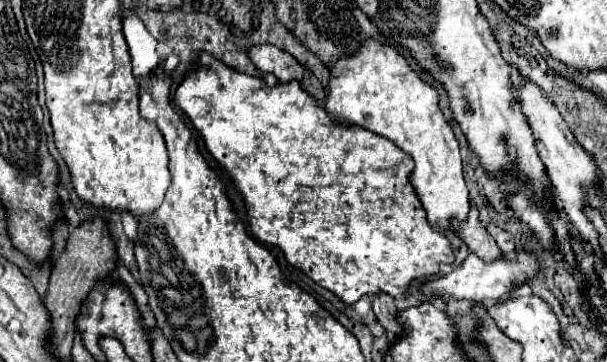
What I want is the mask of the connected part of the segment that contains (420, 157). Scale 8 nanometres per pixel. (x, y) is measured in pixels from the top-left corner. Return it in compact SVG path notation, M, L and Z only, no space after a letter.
M369 39L357 55L339 59L331 69L325 109L335 125L363 125L403 149L415 163L411 179L429 223L455 233L451 221L465 221L471 207L463 181L459 141L437 105L437 91L427 85L393 47L383 47Z

